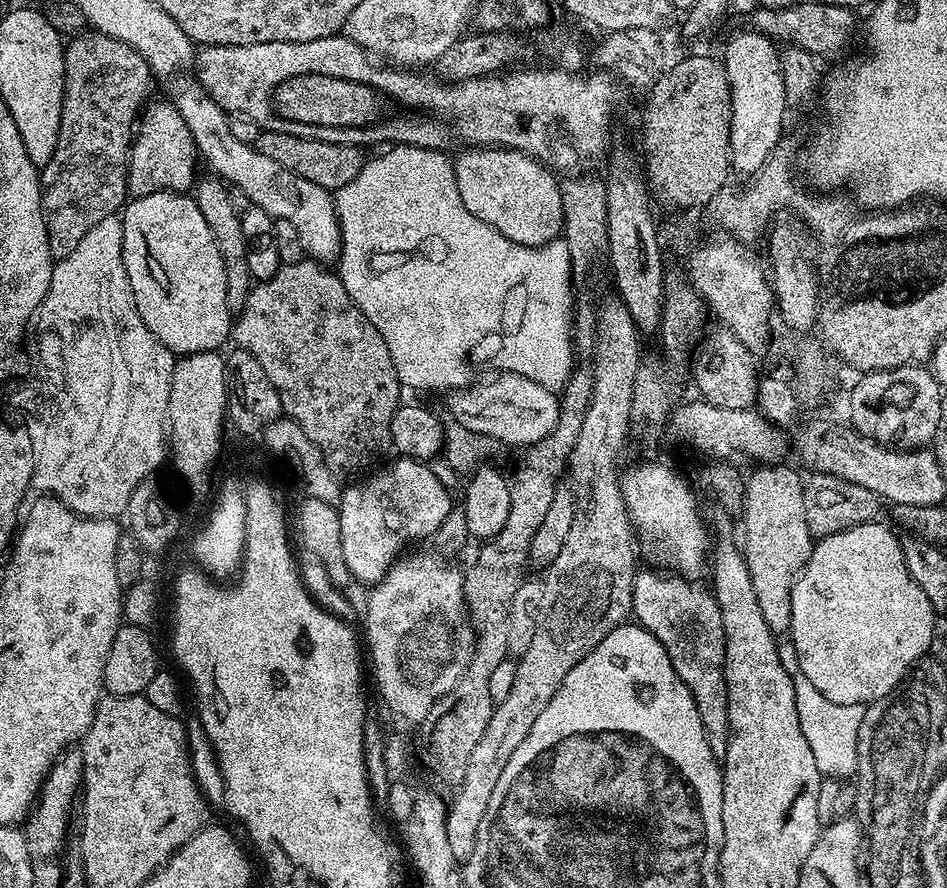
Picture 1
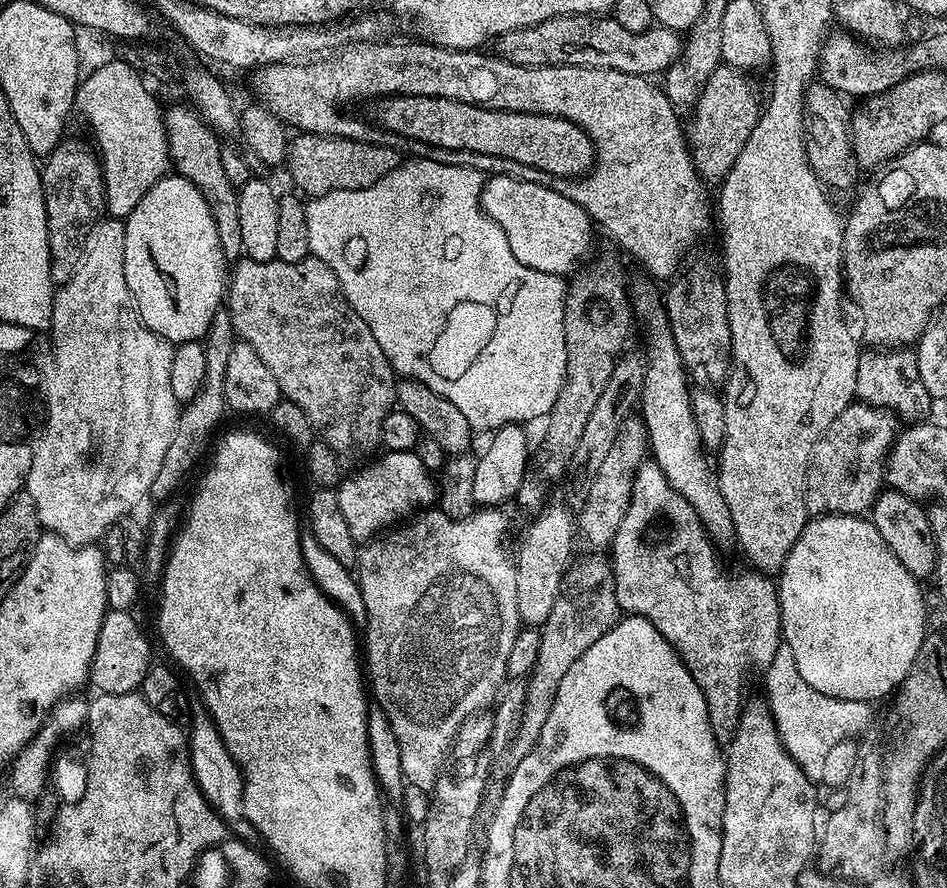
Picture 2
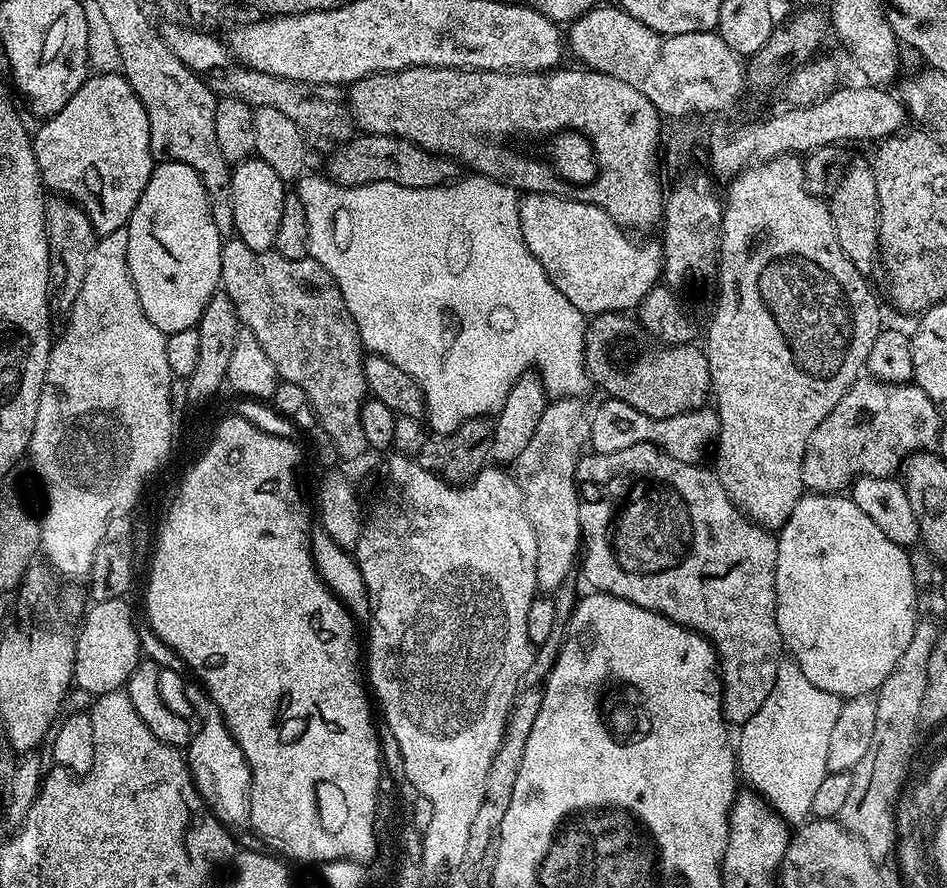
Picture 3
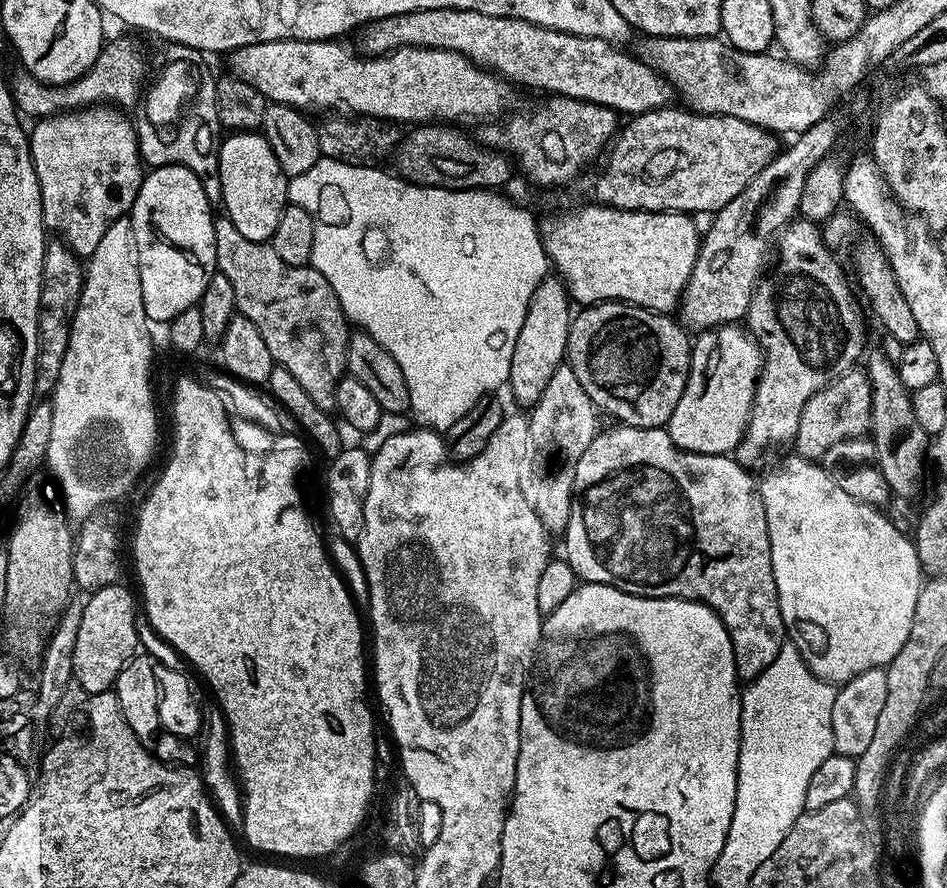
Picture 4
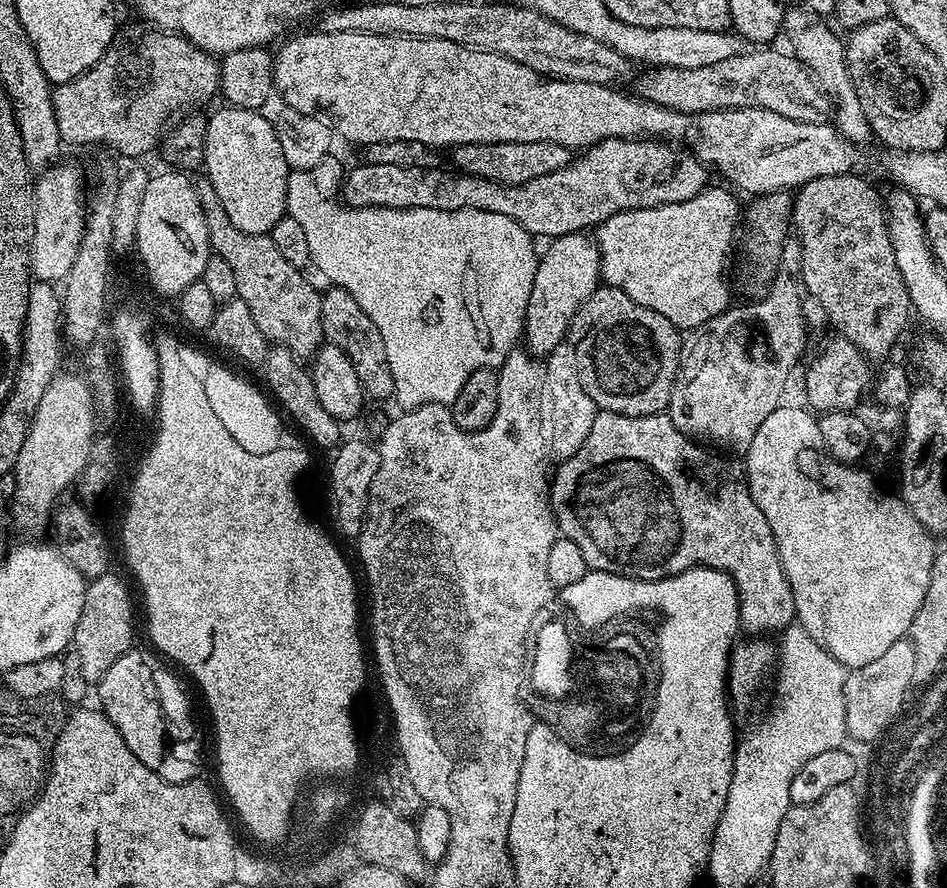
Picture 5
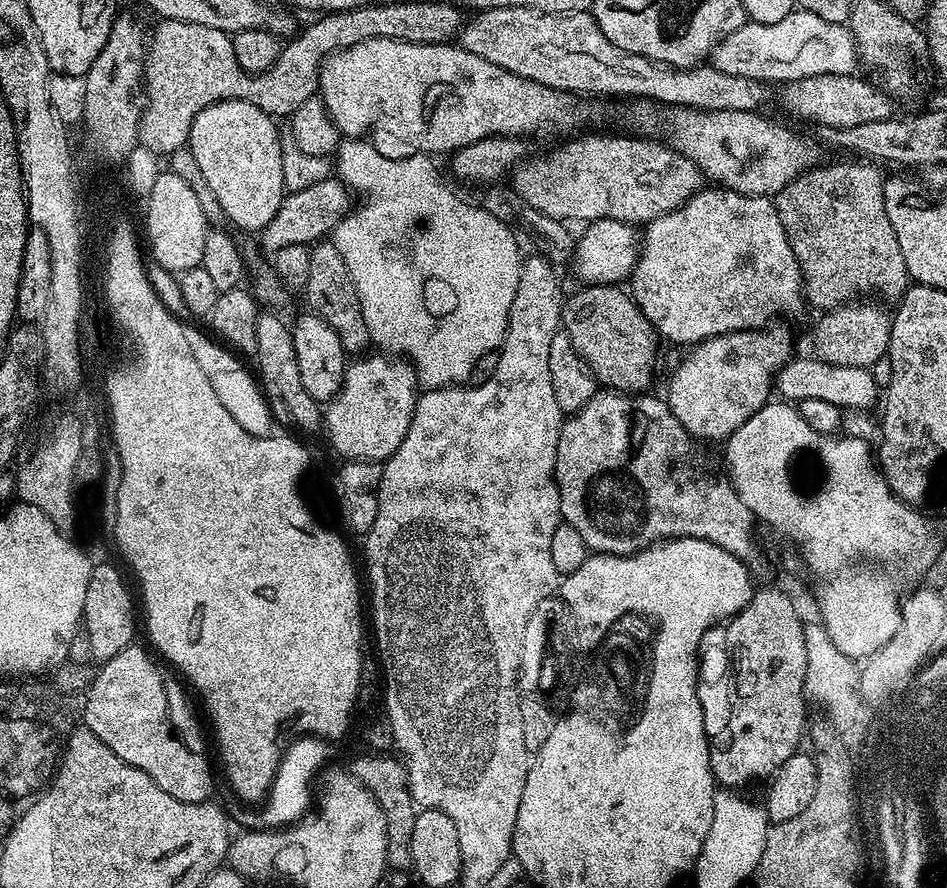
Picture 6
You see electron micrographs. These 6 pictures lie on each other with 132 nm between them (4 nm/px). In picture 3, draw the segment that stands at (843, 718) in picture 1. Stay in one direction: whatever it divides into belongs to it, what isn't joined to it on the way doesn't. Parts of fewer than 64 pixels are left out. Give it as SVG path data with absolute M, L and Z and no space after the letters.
M785 658L778 666L778 678L774 678L774 686L758 709L758 714L750 718L740 729L738 736L738 772L749 780L751 787L771 807L781 820L792 826L799 826L812 816L812 803L818 786L822 786L822 778L829 774L826 766L826 750L830 750L830 729L838 718L841 697L830 694L826 690L818 690L806 674L797 666L795 660Z

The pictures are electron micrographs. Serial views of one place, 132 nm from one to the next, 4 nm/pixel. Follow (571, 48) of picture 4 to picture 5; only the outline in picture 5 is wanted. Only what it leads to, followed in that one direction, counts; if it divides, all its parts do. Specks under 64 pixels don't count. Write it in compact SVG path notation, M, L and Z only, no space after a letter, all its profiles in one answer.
M764 46L759 50L746 50L734 58L726 58L726 62L697 66L695 70L648 70L640 81L635 81L634 92L641 100L689 114L721 112L731 108L761 108L774 110L774 114L782 114L782 118L794 118L794 122L829 123L834 116L834 105L828 93L795 55L787 51L775 52L774 49L772 46Z

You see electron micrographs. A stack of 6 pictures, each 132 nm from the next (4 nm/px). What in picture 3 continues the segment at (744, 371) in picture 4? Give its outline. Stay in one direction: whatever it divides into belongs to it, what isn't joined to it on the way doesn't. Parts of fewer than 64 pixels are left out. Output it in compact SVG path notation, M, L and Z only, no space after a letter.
M608 396L604 400L589 419L589 445L598 453L617 453L631 446L655 444L680 462L699 464L705 459L706 448L709 449L719 435L719 416L715 409L708 406L680 415L655 417L643 414L621 399Z

